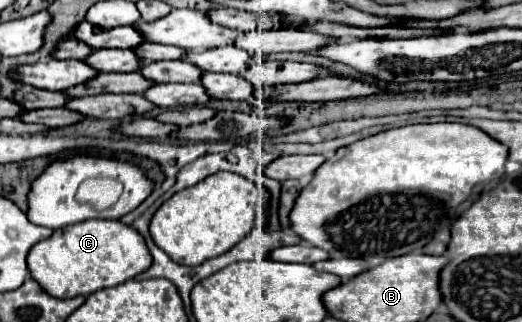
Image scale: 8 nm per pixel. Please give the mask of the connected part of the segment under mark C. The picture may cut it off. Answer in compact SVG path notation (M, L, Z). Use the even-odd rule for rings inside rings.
M87 219L57 229L49 239L39 241L29 251L29 273L57 299L91 295L93 291L115 287L147 271L151 265L153 257L143 235L135 227L113 219Z

